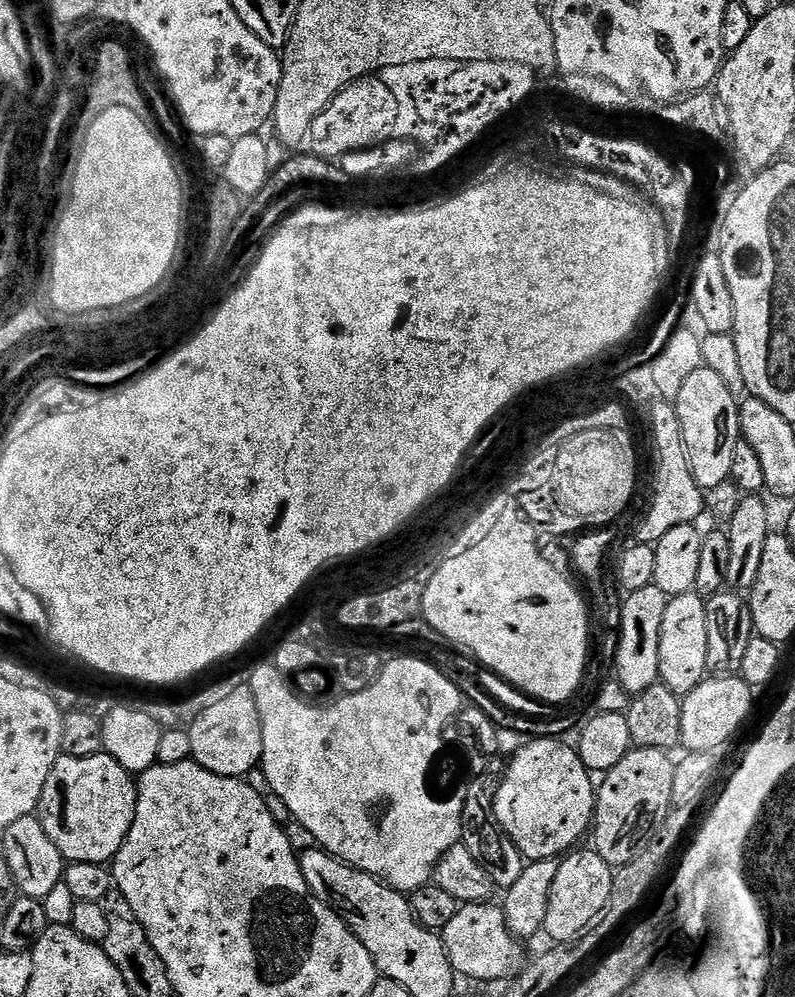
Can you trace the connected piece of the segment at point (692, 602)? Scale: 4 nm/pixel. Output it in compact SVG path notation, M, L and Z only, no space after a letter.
M695 590L678 594L669 599L666 614L662 614L662 626L658 634L659 683L681 698L690 694L709 675L706 662L706 646L710 634L706 634L706 600Z

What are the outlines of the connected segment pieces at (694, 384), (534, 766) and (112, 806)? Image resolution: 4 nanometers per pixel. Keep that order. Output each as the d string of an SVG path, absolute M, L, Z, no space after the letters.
M701 366L682 382L674 407L678 422L682 426L684 449L688 451L688 465L694 474L694 482L702 489L722 486L722 482L732 479L730 465L734 463L734 446L742 439L740 431L740 404L730 389L722 383L719 374Z
M535 737L505 767L495 816L527 861L561 857L583 835L595 815L596 786L575 747L555 737Z
M105 751L90 758L74 758L62 754L56 759L54 770L50 770L50 778L46 778L46 786L42 790L38 815L42 826L46 826L46 834L50 834L50 839L54 841L54 846L58 846L65 861L108 864L115 860L134 822L136 786L133 773L118 766L118 762L114 762L114 758L110 758Z

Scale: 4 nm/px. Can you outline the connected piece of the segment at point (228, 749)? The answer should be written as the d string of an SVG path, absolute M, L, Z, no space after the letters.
M237 686L222 702L214 702L210 710L202 710L186 730L190 734L192 759L198 766L210 770L210 774L244 778L261 767L262 718L251 687Z

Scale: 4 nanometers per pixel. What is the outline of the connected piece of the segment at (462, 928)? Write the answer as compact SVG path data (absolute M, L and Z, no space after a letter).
M499 903L460 904L454 918L447 923L442 931L444 949L452 963L452 971L461 977L469 976L472 980L504 980L515 977L525 963L521 941L512 935L504 917L504 909Z

